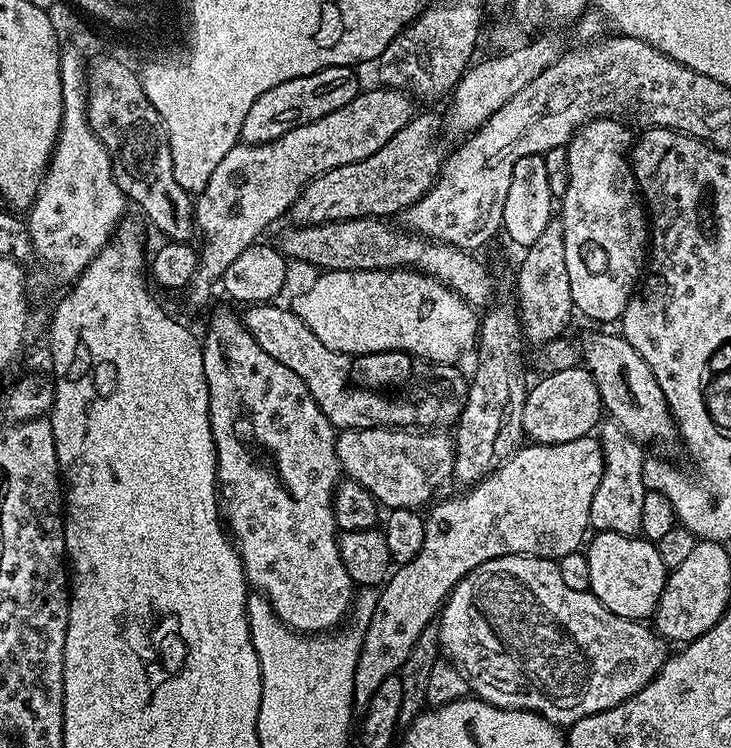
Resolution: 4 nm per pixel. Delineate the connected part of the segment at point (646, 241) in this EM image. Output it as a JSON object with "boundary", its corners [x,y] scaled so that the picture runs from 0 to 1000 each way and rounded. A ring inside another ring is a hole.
{"boundary":[[[806,160],[804,164],[789,172],[782,180],[782,186],[777,189],[774,197],[777,203],[777,225],[778,225],[778,246],[774,249],[774,257],[769,263],[769,271],[763,278],[763,293],[767,297],[769,307],[773,316],[773,334],[776,365],[780,369],[780,393],[784,394],[784,413],[789,418],[799,421],[804,428],[817,428],[817,434],[832,436],[836,430],[847,429],[854,421],[859,398],[865,394],[871,384],[873,376],[878,369],[878,360],[884,353],[884,333],[889,326],[889,295],[884,287],[882,274],[878,271],[878,263],[870,250],[870,239],[865,231],[865,215],[862,213],[862,194],[866,191],[866,178],[862,175],[858,164],[847,160]]]}

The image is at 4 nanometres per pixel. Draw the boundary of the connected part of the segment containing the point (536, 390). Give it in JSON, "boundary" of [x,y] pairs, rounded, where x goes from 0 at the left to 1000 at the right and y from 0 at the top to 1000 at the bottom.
{"boundary":[[[798,489],[763,495],[737,504],[739,509],[721,520],[718,547],[714,548],[717,582],[731,594],[767,594],[785,586],[808,583],[824,561],[824,541],[818,516]]]}

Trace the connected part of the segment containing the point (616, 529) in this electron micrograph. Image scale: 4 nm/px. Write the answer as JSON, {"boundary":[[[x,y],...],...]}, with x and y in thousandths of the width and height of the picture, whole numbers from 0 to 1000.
{"boundary":[[[836,564],[819,568],[818,587],[826,608],[824,644],[813,655],[813,671],[807,671],[806,702],[815,711],[839,711],[852,717],[867,717],[878,703],[878,666],[882,660],[878,644],[878,623],[884,614],[882,600],[851,570]]]}

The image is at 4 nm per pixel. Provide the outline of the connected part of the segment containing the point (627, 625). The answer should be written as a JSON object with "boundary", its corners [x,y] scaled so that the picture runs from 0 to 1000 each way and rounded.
{"boundary":[[[688,743],[670,751],[659,751],[653,759],[643,762],[643,767],[624,779],[624,785],[607,803],[599,820],[599,844],[601,870],[639,904],[642,916],[655,934],[683,947],[713,947],[721,952],[735,952],[762,971],[781,971],[807,955],[818,955],[856,939],[902,901],[903,892],[917,876],[917,866],[908,852],[893,844],[885,833],[845,826],[845,821],[829,816],[829,810],[824,810],[824,805],[818,805],[808,790],[780,789],[780,783],[769,779],[769,767],[763,767],[761,750],[744,749],[740,743]]]}

